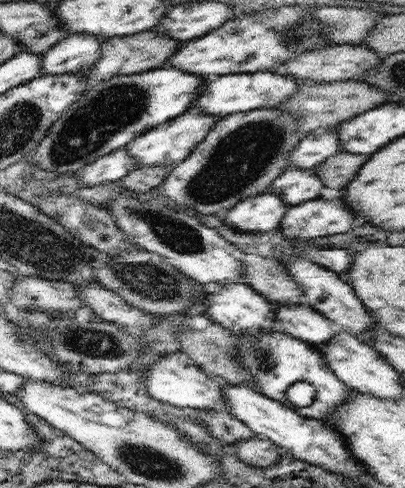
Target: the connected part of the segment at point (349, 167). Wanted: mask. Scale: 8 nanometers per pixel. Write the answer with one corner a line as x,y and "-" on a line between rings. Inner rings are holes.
335,153
325,159
321,164
311,170
318,178
321,178
323,187
340,189
344,193
346,183
358,173
362,163
366,163
368,157
364,155
352,155
352,153

